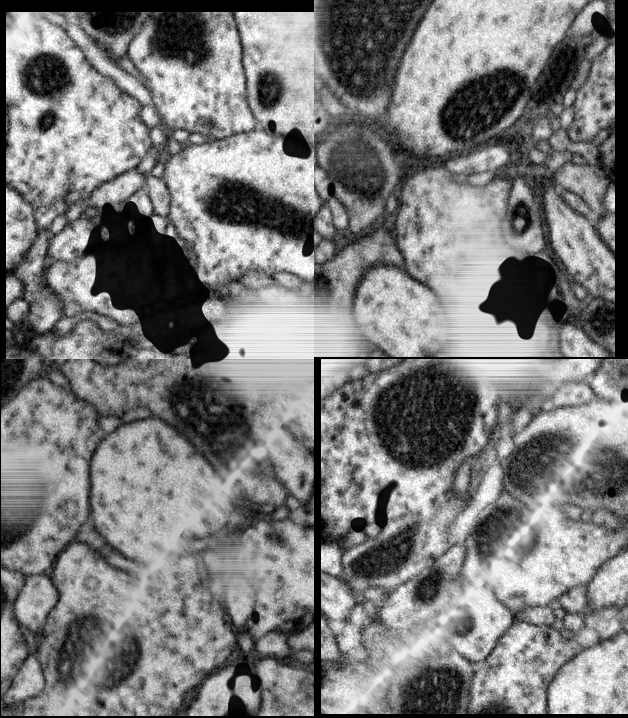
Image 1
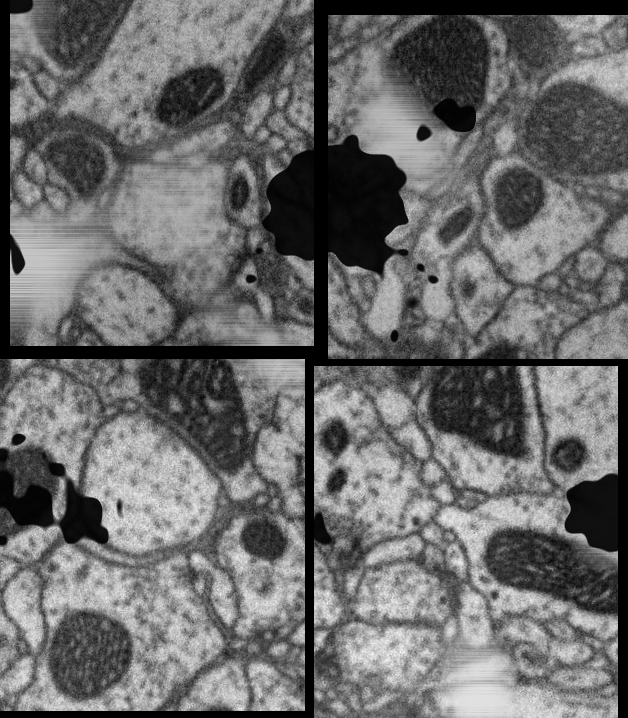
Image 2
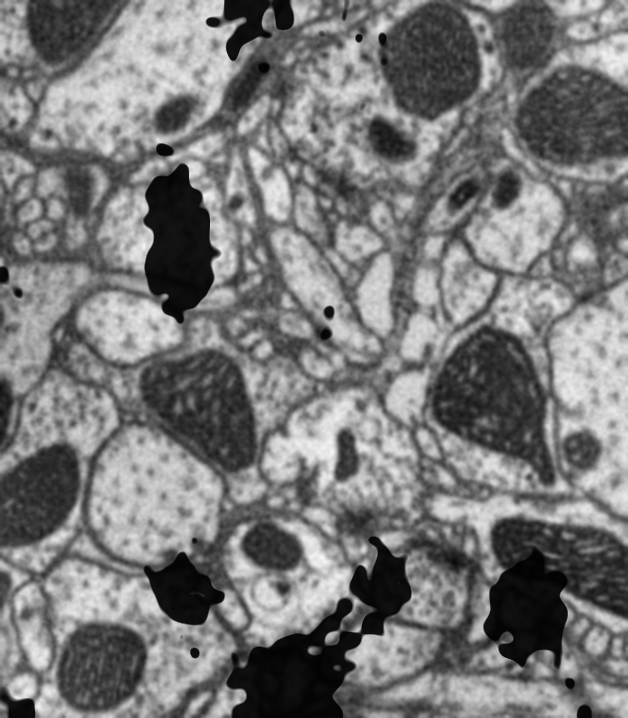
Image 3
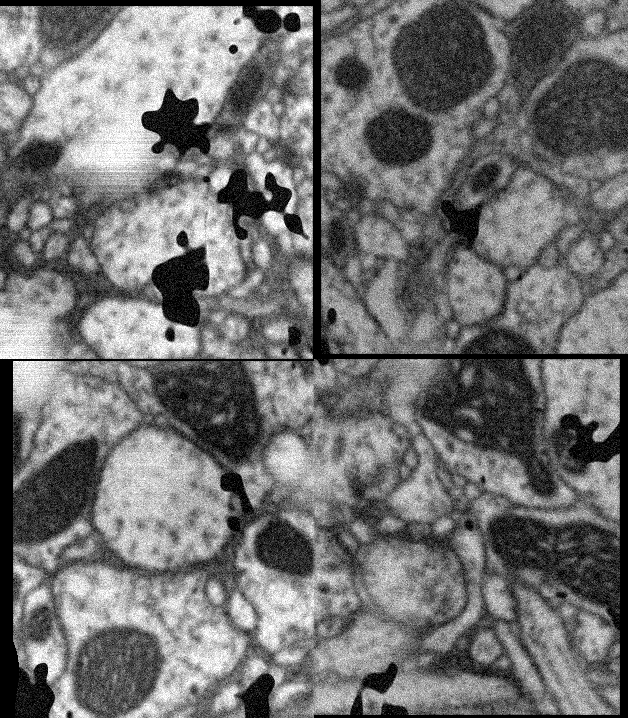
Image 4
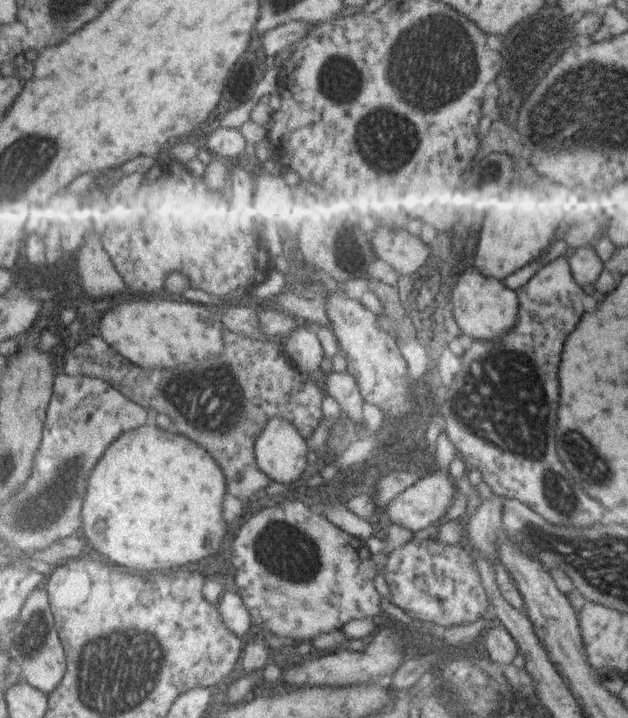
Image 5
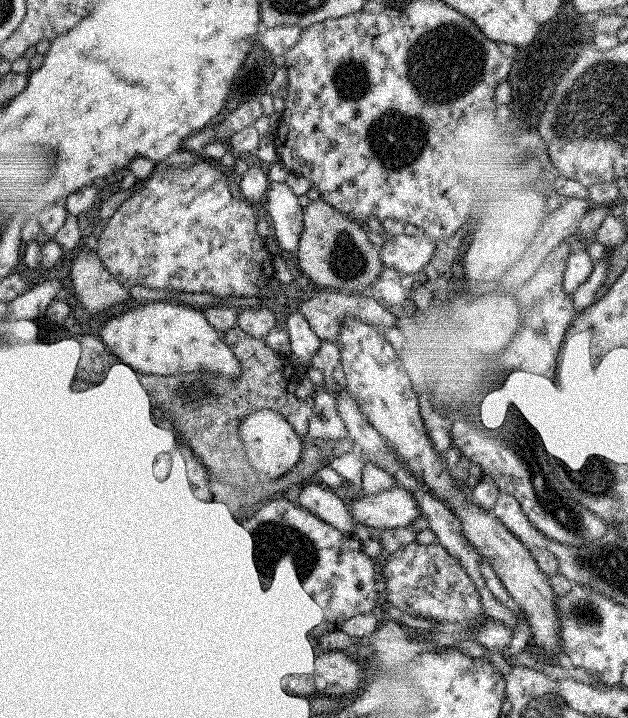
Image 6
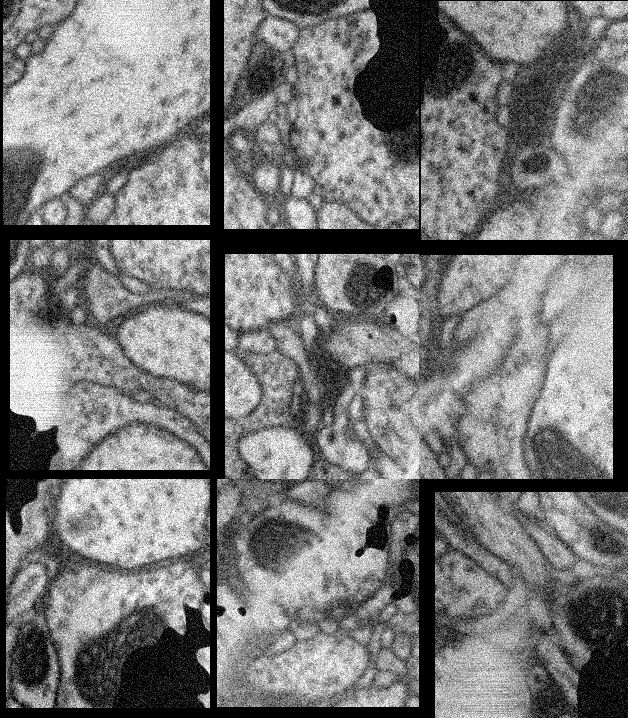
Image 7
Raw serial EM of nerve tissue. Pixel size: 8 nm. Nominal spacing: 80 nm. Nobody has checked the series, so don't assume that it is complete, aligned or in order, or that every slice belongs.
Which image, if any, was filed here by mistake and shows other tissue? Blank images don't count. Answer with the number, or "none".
none

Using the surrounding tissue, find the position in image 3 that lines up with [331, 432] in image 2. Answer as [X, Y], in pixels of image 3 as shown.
[341, 425]

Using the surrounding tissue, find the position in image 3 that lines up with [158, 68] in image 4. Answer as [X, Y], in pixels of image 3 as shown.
[159, 63]

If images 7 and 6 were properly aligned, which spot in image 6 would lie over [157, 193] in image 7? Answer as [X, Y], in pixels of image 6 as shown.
[160, 202]

